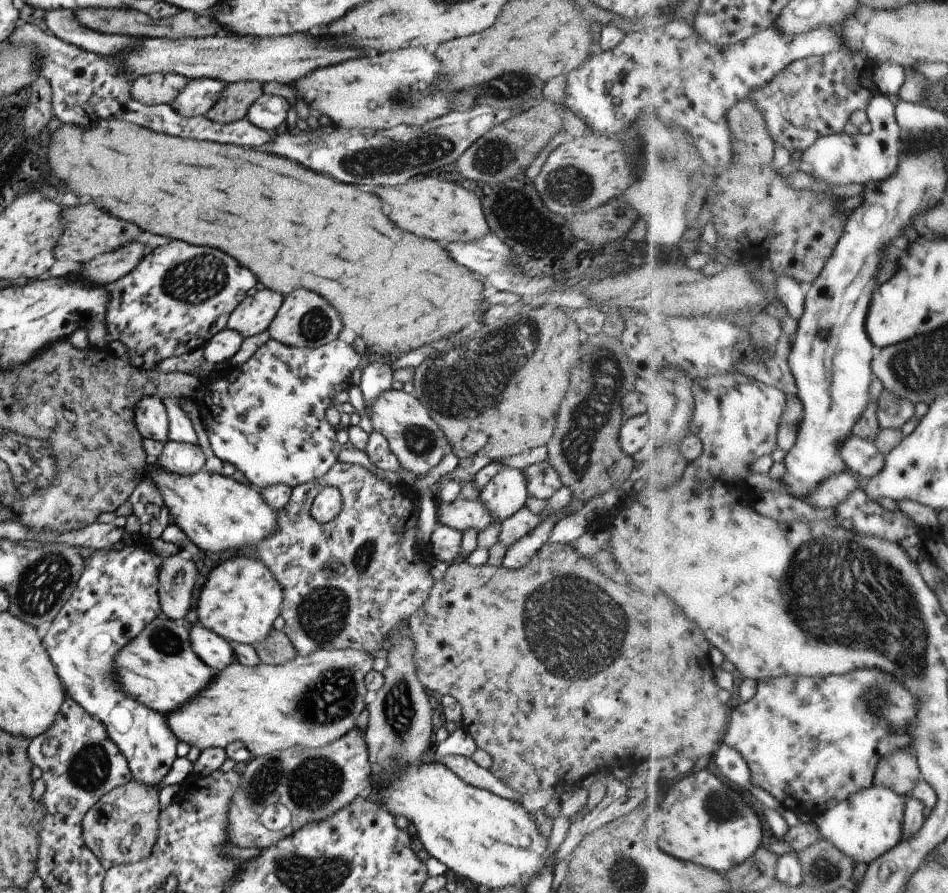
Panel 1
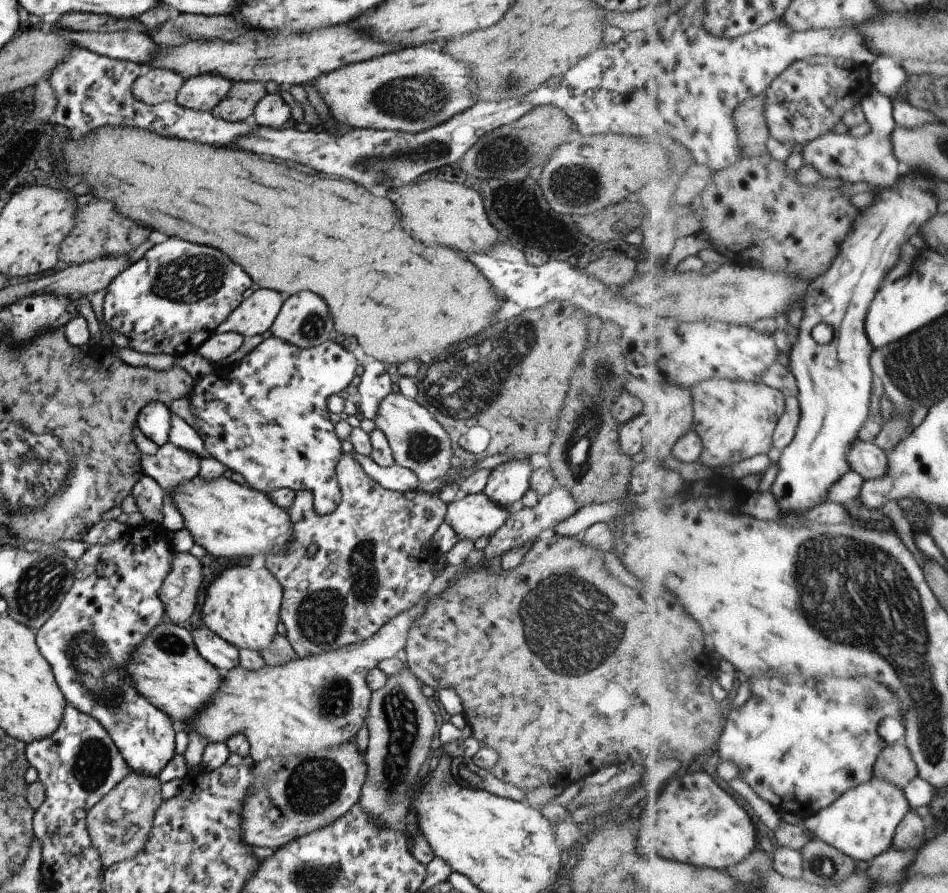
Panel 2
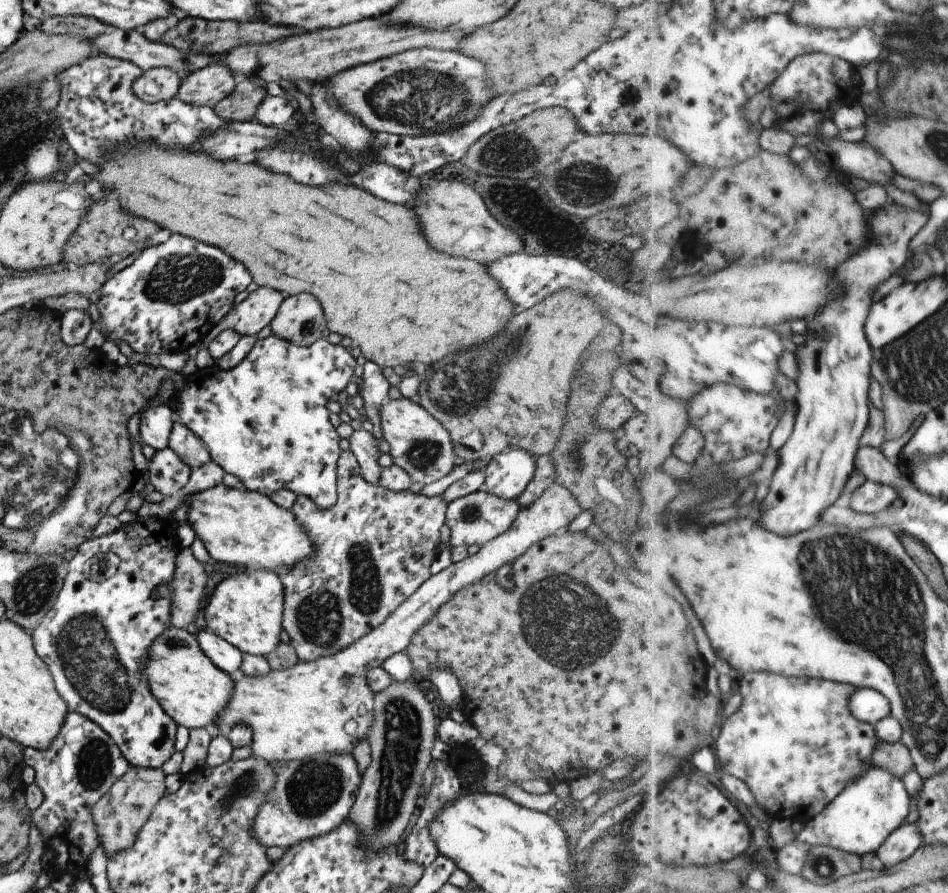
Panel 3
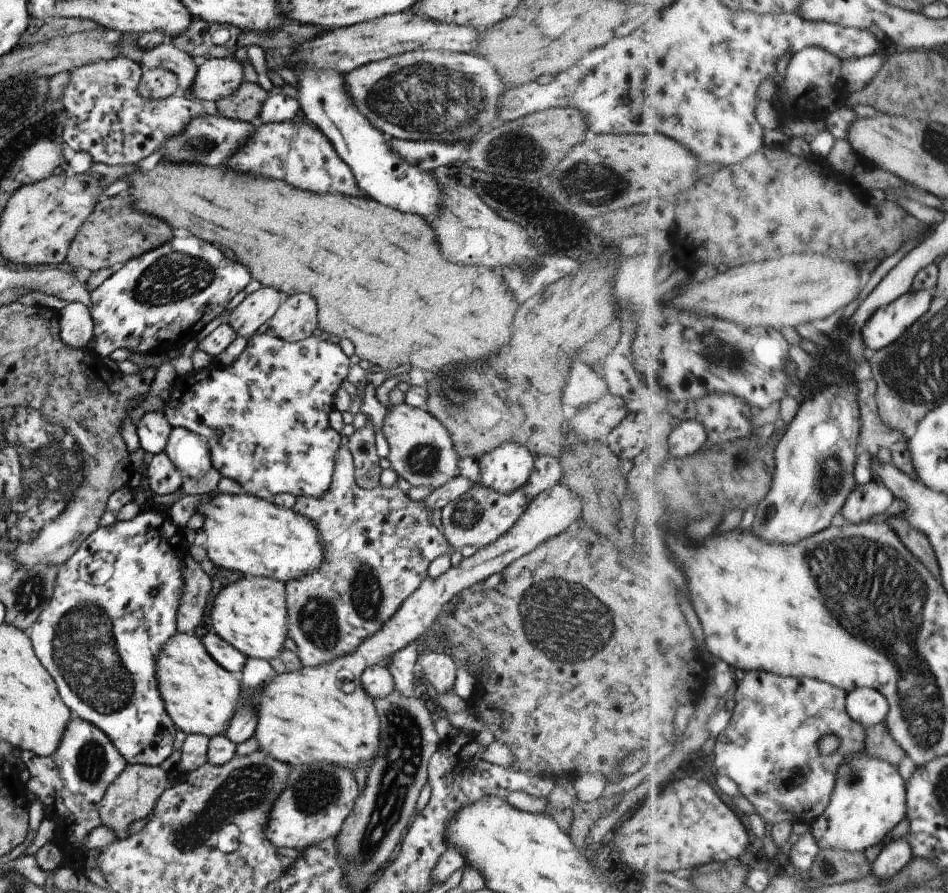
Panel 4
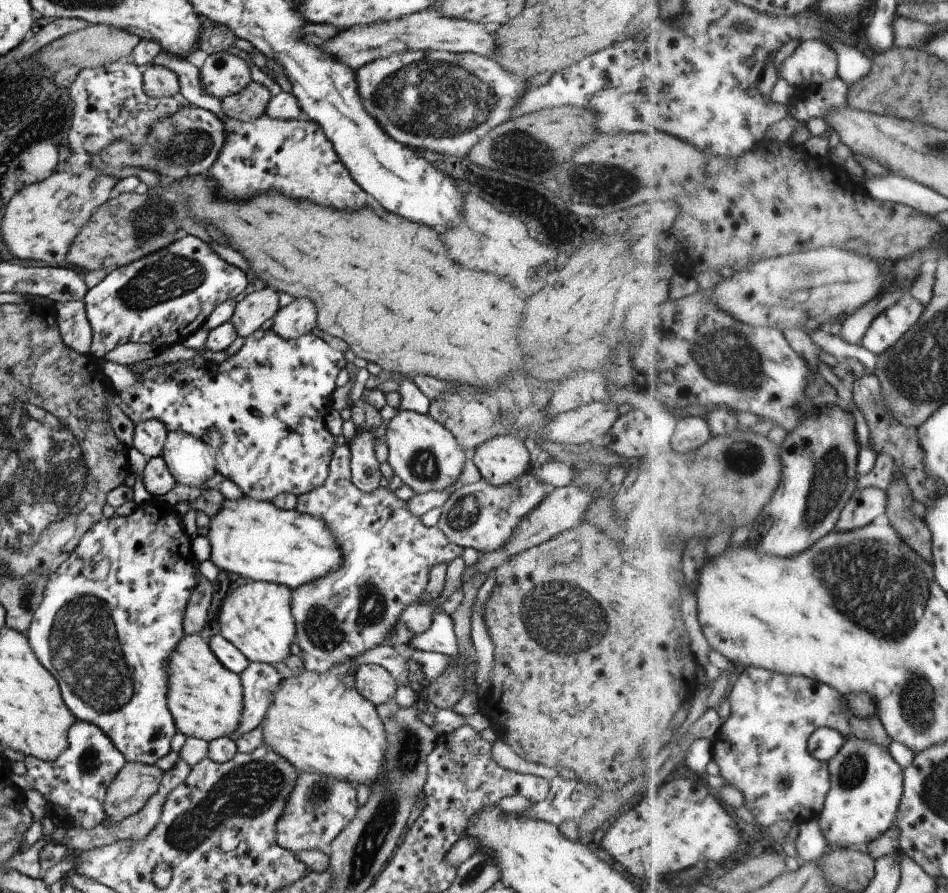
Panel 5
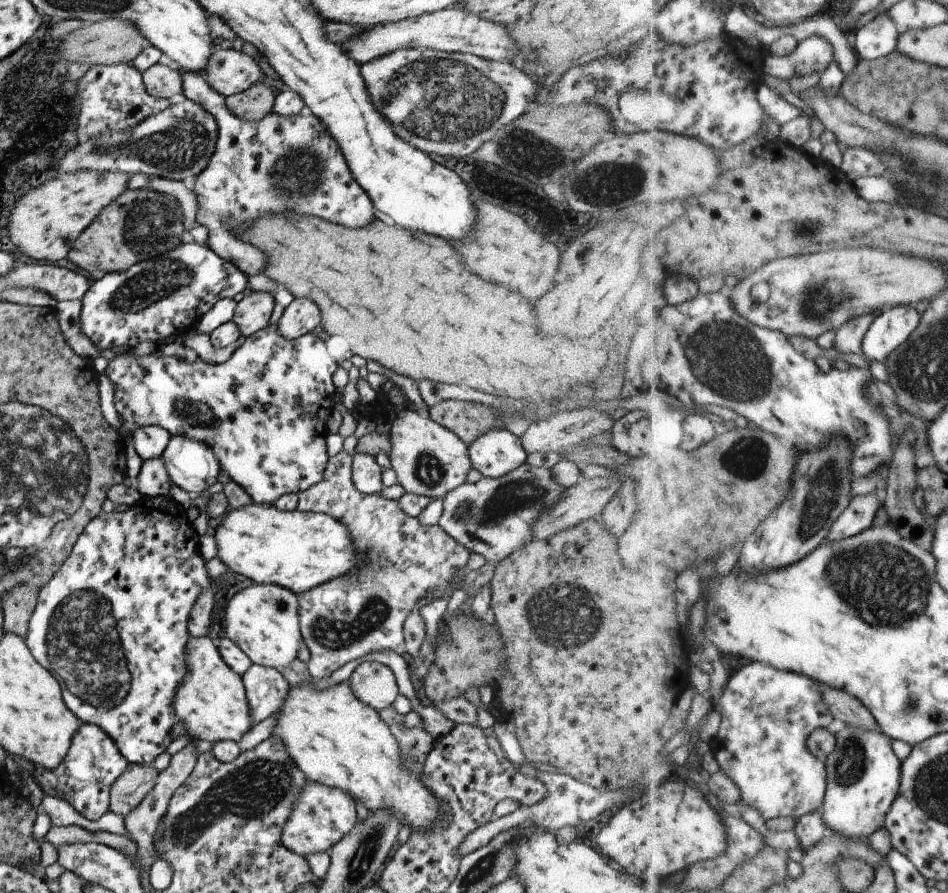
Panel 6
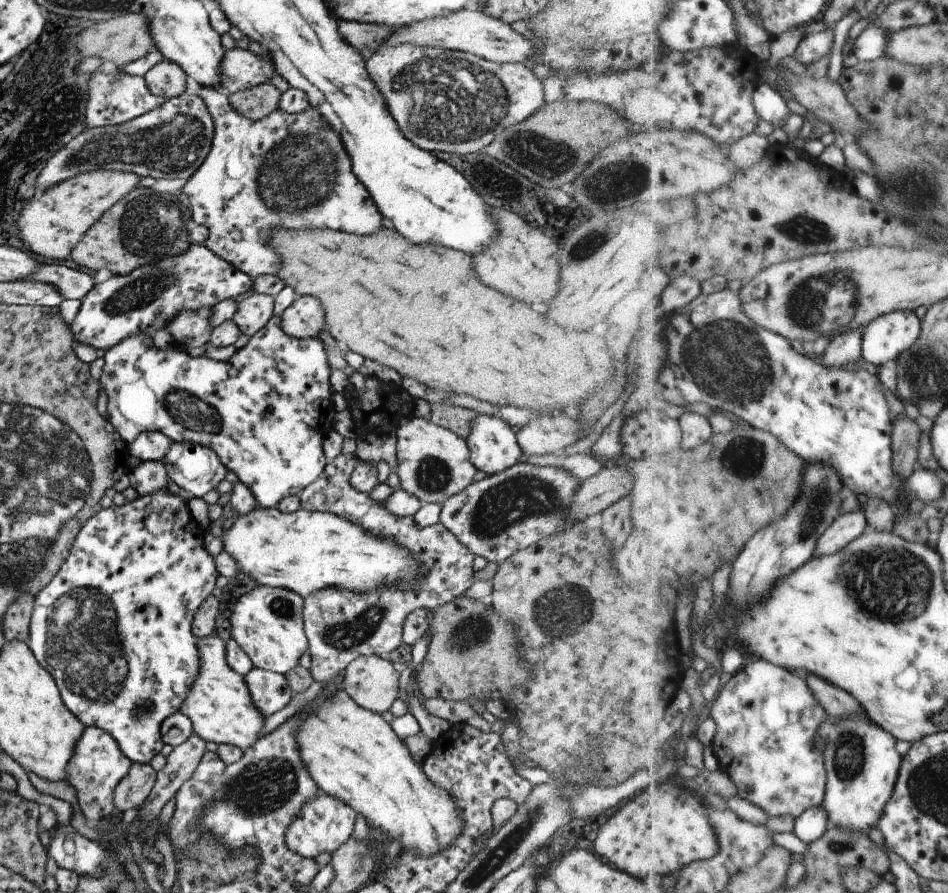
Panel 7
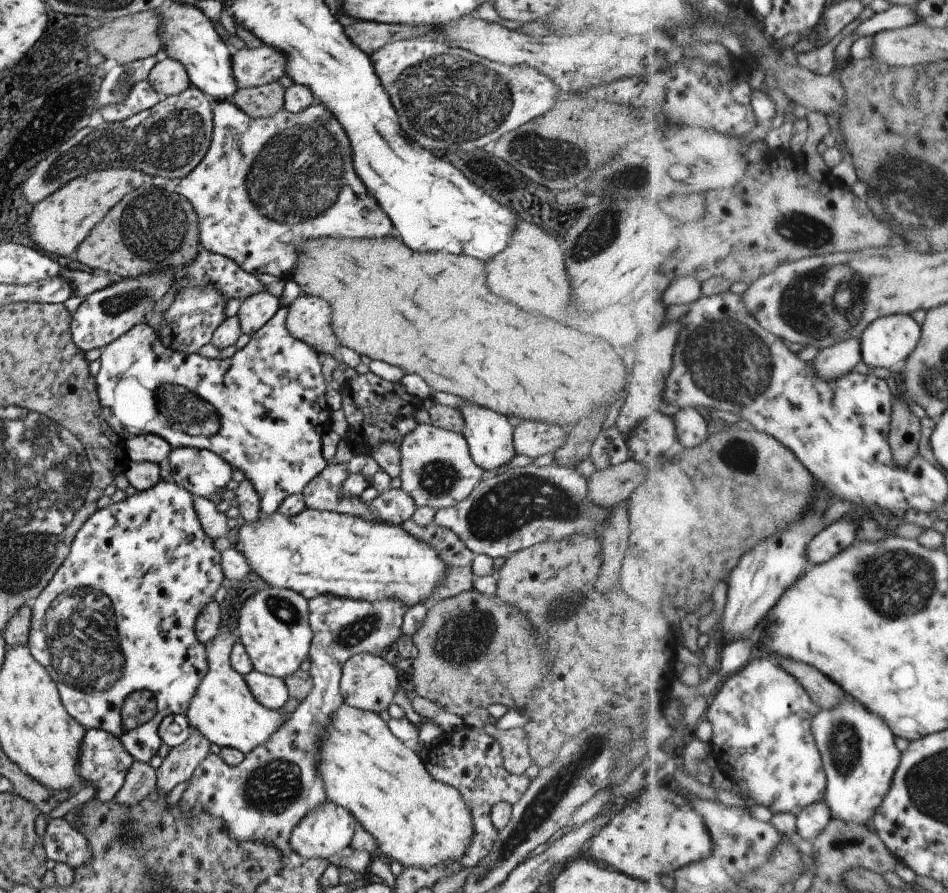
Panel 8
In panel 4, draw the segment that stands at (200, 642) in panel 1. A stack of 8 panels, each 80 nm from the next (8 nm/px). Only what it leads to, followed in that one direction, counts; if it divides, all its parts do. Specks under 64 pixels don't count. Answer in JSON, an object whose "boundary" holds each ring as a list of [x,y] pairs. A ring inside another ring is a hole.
{"boundary":[[[205,634],[200,640],[207,655],[226,672],[239,672],[245,663],[246,657],[232,648],[217,634]]]}

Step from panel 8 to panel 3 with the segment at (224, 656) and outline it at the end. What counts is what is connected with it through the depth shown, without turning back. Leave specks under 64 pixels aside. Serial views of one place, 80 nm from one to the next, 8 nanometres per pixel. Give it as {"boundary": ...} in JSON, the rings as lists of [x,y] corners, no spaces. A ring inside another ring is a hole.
{"boundary":[[[173,626],[163,630],[163,634],[155,638],[151,650],[147,652],[145,678],[149,692],[159,702],[167,717],[171,718],[176,727],[188,730],[203,728],[211,731],[233,692],[233,680],[203,654],[195,635]]]}

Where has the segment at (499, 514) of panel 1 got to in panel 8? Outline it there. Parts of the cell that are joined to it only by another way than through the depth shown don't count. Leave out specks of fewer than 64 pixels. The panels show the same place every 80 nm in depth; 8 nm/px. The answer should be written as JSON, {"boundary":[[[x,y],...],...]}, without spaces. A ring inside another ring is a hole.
{"boundary":[[[471,403],[456,409],[460,410],[464,420],[462,435],[466,440],[471,460],[479,468],[496,470],[499,466],[505,466],[515,456],[516,452],[512,441],[513,426],[503,415]]]}

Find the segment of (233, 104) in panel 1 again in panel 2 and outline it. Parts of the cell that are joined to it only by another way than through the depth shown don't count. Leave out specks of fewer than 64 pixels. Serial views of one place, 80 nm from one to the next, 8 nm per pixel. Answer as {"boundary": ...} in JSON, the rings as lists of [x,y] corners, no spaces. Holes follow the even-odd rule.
{"boundary":[[[236,81],[210,112],[215,118],[231,123],[250,121],[255,104],[265,95],[263,84],[259,82]]]}

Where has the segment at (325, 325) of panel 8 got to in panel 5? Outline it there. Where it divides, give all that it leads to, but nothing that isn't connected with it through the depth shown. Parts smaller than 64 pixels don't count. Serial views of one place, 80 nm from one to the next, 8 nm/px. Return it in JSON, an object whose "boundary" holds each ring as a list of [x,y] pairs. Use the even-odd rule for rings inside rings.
{"boundary":[[[295,298],[276,311],[270,330],[283,340],[297,339],[315,328],[315,306],[307,298]]]}

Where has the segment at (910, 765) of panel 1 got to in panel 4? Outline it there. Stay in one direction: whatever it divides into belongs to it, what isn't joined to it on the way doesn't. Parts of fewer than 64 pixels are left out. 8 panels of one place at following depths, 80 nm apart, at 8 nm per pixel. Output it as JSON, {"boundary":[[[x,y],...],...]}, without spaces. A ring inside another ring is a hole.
{"boundary":[[[882,723],[866,729],[868,730],[868,738],[866,741],[866,751],[868,754],[871,757],[885,760],[898,769],[899,764],[908,755],[904,748],[897,743],[897,740],[893,739],[887,726]]]}

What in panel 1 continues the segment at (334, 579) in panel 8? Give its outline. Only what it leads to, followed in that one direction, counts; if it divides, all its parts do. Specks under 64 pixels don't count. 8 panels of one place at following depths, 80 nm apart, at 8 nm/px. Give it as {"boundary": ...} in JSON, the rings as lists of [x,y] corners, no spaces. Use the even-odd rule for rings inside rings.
{"boundary":[[[155,465],[147,466],[141,480],[150,481],[161,495],[168,515],[174,518],[174,523],[180,528],[181,535],[187,537],[197,548],[205,552],[227,552],[227,550],[245,550],[247,546],[257,546],[261,540],[274,533],[278,512],[274,511],[266,502],[262,501],[260,494],[249,489],[233,478],[217,473],[208,473],[201,470],[192,475],[178,475]]]}

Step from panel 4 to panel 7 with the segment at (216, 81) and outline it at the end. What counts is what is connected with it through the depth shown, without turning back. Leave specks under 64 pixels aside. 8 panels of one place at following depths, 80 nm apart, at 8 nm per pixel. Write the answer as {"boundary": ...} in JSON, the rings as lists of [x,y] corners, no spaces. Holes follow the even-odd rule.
{"boundary":[[[224,49],[219,61],[219,89],[226,95],[268,82],[274,70],[271,60],[258,58],[248,49]]]}

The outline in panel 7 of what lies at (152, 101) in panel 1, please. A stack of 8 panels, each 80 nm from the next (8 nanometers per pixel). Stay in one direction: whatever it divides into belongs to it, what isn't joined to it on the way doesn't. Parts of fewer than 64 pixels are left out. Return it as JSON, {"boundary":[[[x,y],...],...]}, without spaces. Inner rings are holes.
{"boundary":[[[159,61],[142,76],[147,90],[156,97],[165,100],[180,95],[185,90],[185,73],[178,64],[171,61]]]}

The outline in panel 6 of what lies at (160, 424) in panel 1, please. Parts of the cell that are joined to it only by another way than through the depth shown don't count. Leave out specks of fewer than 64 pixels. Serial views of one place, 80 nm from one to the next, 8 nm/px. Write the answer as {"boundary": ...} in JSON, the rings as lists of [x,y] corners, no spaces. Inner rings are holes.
{"boundary":[[[143,426],[131,434],[133,449],[142,462],[160,458],[169,438],[169,434],[157,426]]]}

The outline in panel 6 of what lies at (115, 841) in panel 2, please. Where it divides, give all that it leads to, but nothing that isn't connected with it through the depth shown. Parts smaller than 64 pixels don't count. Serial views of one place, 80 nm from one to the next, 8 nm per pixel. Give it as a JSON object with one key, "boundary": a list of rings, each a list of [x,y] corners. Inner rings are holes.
{"boundary":[[[129,763],[109,788],[109,811],[125,817],[151,791],[157,774],[152,765]]]}

